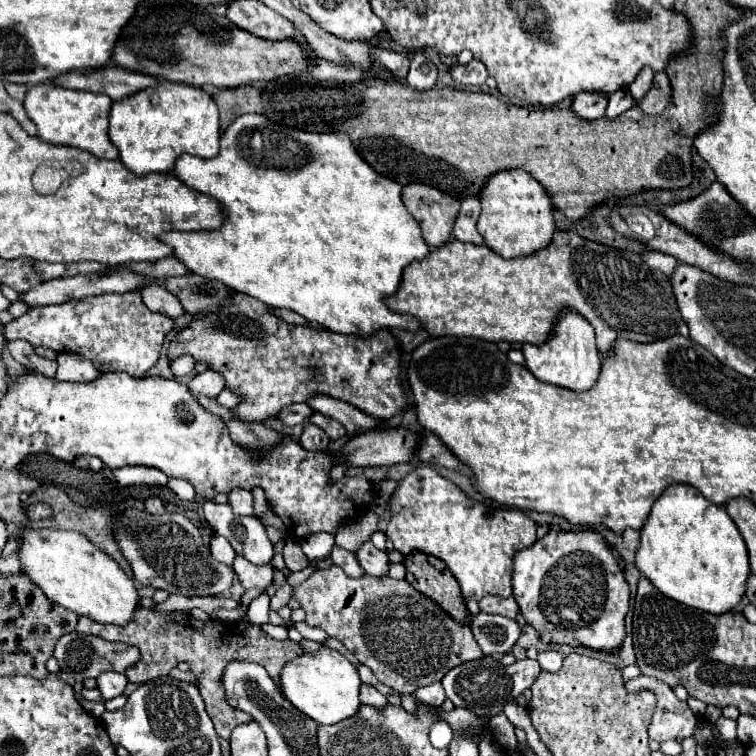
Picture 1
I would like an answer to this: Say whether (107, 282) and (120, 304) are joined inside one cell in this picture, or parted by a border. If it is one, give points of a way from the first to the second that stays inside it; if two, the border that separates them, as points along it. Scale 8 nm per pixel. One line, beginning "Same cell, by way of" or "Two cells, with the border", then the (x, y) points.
Two cells, with the border (32, 308), (49, 304), (61, 305), (71, 300), (81, 301), (86, 299), (86, 297), (105, 295), (106, 293), (116, 292), (122, 294), (137, 290)

